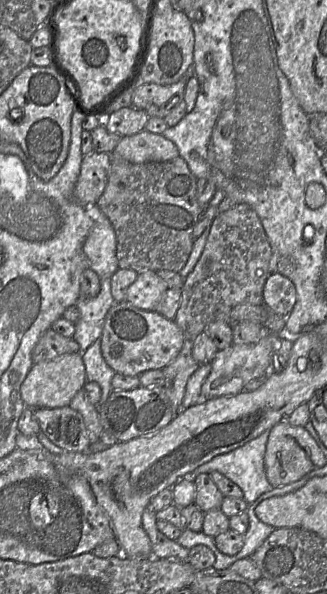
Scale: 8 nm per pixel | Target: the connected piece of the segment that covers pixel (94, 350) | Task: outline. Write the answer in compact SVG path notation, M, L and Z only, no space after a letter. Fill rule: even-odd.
M101 339L96 340L83 352L82 358L86 368L86 379L91 382L97 382L100 385L101 397L99 403L104 403L114 391L111 382L116 372L103 357Z

